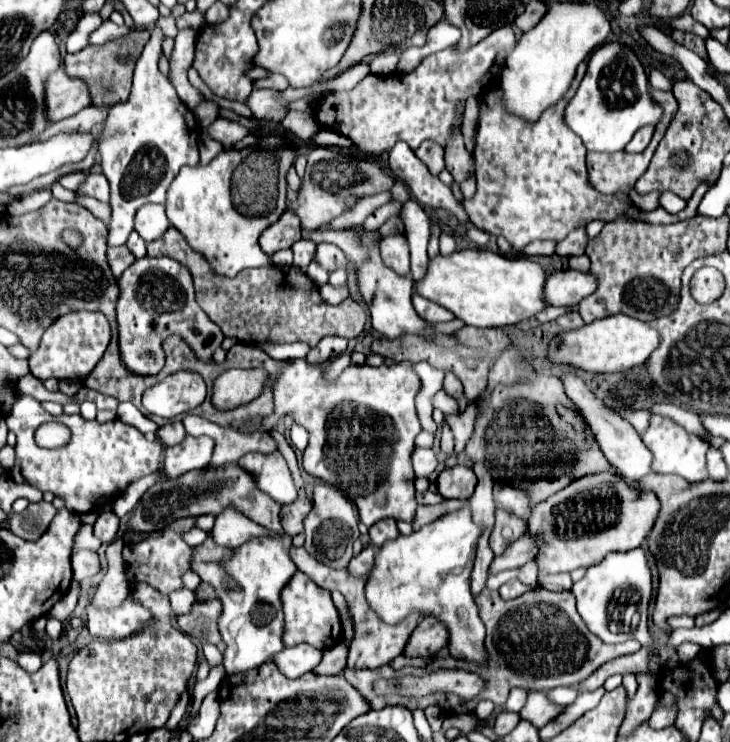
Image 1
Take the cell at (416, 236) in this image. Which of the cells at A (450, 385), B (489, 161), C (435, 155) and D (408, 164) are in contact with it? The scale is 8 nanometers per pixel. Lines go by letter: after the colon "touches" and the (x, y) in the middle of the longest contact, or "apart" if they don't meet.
A: apart
B: apart
C: apart
D: touches (419, 204)

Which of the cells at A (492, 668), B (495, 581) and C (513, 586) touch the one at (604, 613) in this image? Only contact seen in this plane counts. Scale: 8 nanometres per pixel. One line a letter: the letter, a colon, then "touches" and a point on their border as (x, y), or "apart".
A: touches (591, 631)
B: apart
C: apart

